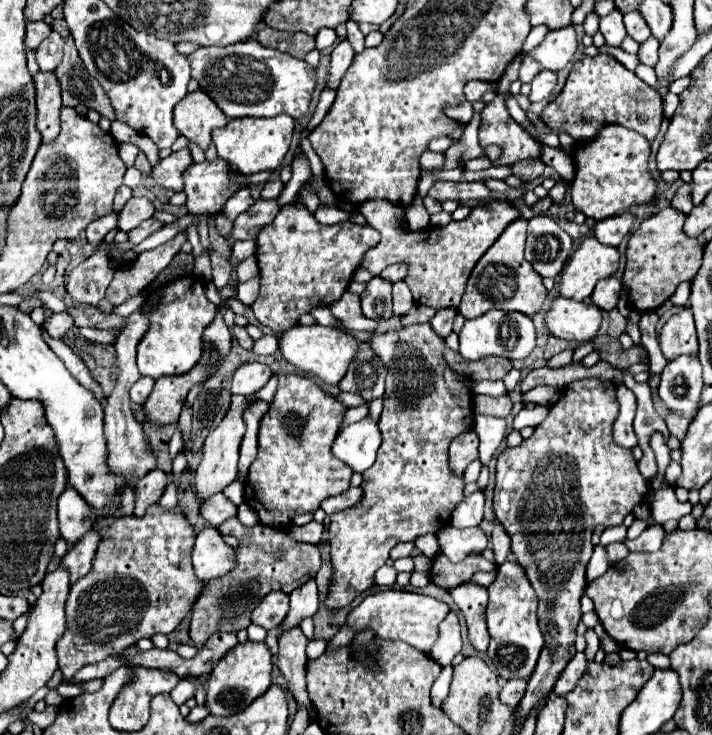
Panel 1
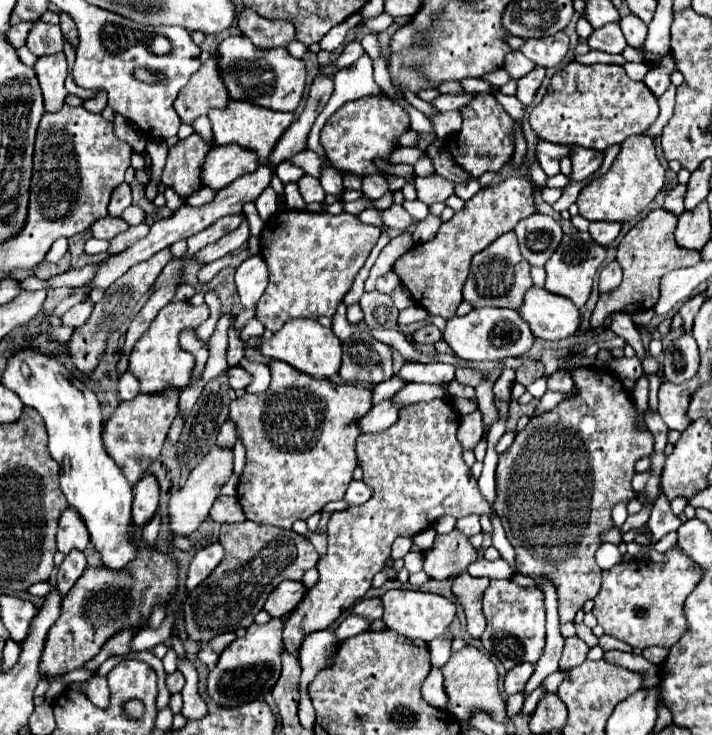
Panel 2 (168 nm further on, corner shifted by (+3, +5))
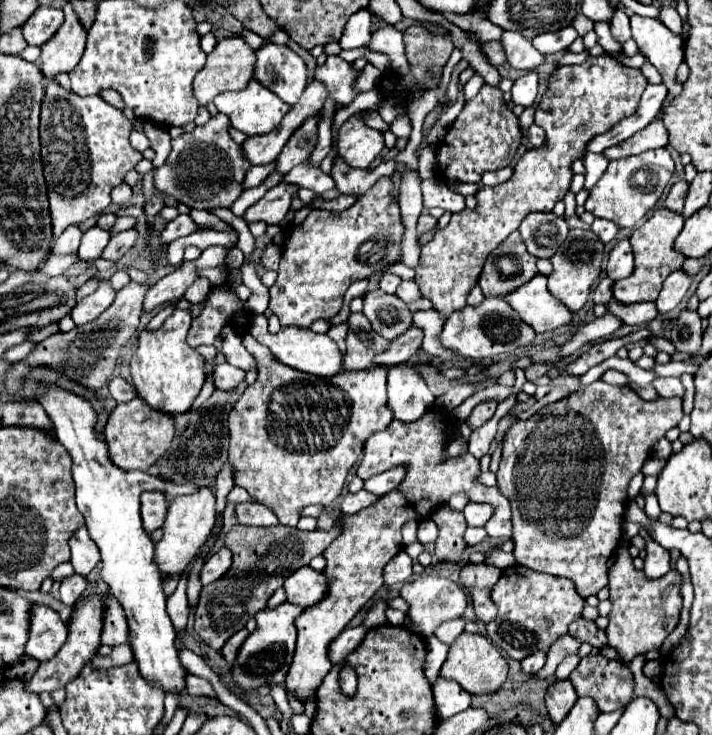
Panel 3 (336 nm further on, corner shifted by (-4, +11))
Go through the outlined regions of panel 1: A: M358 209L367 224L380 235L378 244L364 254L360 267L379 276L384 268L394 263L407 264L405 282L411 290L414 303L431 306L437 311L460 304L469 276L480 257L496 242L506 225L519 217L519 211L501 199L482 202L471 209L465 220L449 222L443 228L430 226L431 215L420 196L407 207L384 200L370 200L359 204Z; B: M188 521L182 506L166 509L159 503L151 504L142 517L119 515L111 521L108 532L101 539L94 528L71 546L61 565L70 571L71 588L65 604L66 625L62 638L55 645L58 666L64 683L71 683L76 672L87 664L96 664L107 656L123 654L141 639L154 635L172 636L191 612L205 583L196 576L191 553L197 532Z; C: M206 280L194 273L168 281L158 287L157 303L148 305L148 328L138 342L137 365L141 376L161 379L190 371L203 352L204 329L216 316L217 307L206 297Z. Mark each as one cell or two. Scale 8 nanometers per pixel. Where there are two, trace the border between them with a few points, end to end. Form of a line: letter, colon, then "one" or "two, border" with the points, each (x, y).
A: two, border (405, 207), (404, 220), (410, 230), (419, 231), (429, 227)
B: two, border (101, 539), (93, 555), (89, 570), (71, 584)
C: one

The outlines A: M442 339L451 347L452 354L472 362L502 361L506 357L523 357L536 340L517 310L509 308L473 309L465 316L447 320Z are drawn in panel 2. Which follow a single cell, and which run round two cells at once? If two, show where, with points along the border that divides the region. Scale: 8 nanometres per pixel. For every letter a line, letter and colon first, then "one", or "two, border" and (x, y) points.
A: one

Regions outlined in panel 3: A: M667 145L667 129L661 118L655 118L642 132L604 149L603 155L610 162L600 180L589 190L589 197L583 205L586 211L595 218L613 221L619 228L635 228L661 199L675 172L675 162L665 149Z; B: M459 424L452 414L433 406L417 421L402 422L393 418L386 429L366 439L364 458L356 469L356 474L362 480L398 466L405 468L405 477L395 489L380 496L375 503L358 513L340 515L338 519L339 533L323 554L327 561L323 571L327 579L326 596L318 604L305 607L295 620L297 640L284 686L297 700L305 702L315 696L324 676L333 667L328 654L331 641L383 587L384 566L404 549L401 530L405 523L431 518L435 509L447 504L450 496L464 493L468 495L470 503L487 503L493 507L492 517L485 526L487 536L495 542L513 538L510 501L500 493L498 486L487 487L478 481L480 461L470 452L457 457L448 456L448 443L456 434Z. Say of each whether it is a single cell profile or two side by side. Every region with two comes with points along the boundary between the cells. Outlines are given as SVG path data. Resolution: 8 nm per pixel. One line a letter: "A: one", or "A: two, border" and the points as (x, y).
A: two, border (664, 148), (647, 148), (638, 154), (629, 154), (623, 158), (610, 161)
B: one

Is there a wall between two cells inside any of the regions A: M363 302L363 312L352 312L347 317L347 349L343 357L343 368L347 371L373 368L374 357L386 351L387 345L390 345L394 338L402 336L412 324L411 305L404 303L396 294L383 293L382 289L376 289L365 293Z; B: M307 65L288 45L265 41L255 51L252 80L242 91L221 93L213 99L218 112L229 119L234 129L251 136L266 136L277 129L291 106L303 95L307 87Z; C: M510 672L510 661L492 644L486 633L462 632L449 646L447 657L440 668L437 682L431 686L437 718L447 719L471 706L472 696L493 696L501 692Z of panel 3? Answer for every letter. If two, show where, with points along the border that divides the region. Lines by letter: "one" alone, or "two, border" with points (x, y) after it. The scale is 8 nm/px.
A: two, border (363, 311), (371, 327), (390, 342)
B: two, border (252, 80), (254, 79), (262, 84), (290, 106)
C: two, border (439, 674), (441, 673), (455, 680), (471, 696)

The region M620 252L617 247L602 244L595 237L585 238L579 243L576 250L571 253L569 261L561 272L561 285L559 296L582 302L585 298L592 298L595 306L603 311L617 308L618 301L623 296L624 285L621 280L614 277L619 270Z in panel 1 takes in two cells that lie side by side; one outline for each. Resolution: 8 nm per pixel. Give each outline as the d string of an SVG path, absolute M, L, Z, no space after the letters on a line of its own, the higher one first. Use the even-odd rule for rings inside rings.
M586 237L571 253L561 272L559 296L582 302L592 294L598 281L615 276L619 264L617 247L602 244L595 237Z
M616 277L605 278L595 284L594 291L589 296L595 306L603 311L617 308L618 301L623 296L624 285Z

